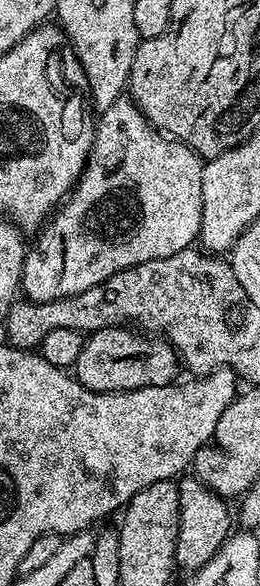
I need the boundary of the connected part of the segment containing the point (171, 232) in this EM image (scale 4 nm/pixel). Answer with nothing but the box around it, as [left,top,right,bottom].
[21,95,203,301]

